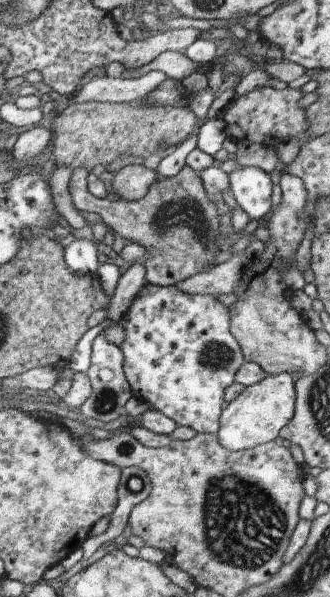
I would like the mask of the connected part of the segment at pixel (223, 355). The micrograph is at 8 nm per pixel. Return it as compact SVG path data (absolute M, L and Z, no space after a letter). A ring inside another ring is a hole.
M146 283L140 291L133 297L131 306L120 319L126 335L124 341L118 346L123 353L123 370L131 385L133 396L147 402L152 409L158 410L166 417L173 419L178 426L186 425L192 427L198 434L217 434L219 430L219 419L224 405L224 396L227 387L230 387L235 381L235 375L239 367L245 362L241 347L238 345L236 338L231 332L231 315L230 308L222 304L214 294L198 295L197 293L188 293L182 291L178 286L161 286Z

